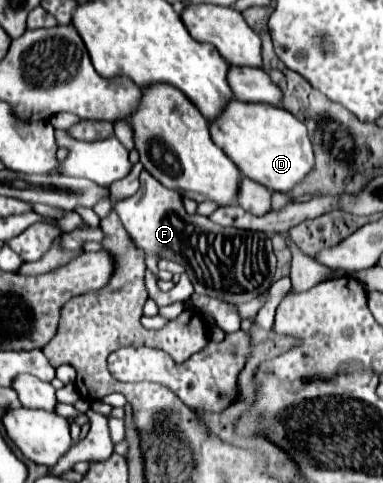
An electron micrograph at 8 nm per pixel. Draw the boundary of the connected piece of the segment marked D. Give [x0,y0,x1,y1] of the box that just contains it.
[211,99,313,193]

